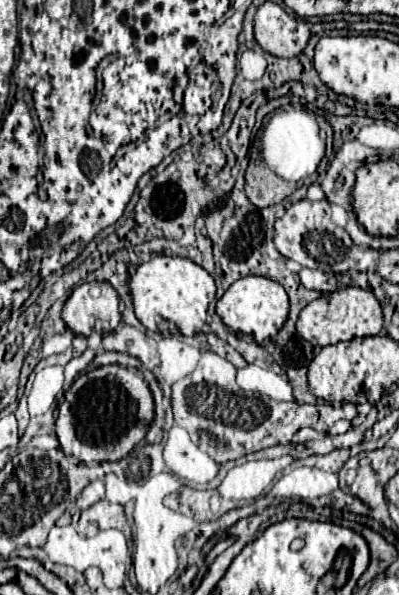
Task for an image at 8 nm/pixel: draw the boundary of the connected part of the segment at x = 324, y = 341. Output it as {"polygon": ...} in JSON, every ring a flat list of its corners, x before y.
{"polygon":[[346,286,332,292,328,298,318,298,306,304,296,322,298,334,312,346,328,346,342,340,352,340,352,336,376,336,382,332,382,308,370,290,358,286]]}

